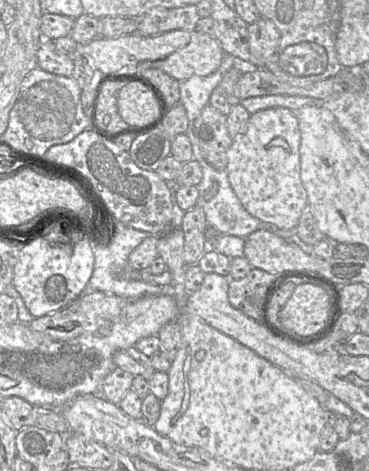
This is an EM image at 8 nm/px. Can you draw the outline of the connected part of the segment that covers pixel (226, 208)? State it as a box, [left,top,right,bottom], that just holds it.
[185,124,314,254]

